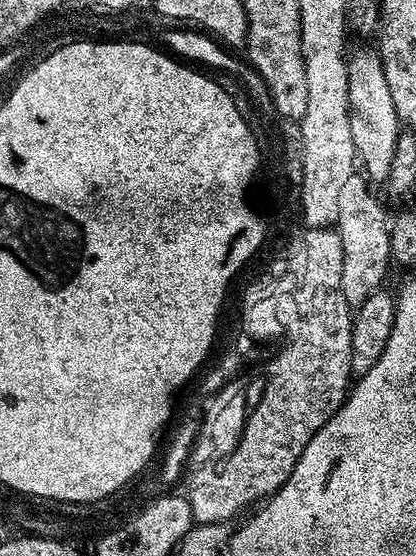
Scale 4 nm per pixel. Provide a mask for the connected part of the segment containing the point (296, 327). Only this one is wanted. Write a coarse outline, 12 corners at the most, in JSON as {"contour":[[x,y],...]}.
{"contour":[[306,229],[290,336],[244,433],[184,494],[225,524],[288,481],[346,402],[354,317],[337,230]]}

